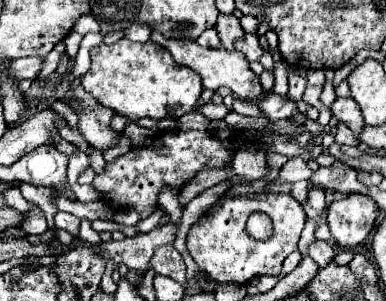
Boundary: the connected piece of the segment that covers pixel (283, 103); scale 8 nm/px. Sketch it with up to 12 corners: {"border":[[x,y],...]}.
{"border":[[269,93],[259,101],[269,121],[291,119],[297,105],[287,97]]}

